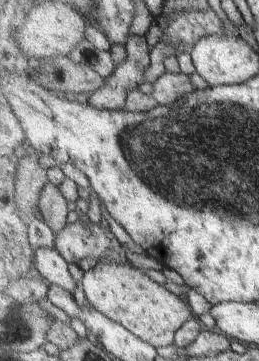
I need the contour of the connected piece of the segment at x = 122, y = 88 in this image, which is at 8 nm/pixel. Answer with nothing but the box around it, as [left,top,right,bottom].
[89,36,151,110]

